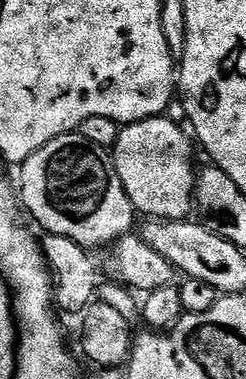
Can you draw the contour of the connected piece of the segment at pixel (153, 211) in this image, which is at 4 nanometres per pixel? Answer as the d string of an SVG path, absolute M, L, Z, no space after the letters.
M169 116L144 118L142 122L121 126L111 155L115 172L118 173L138 215L146 214L146 219L166 222L180 222L190 217L195 181L194 143L190 135L186 134L169 119Z

